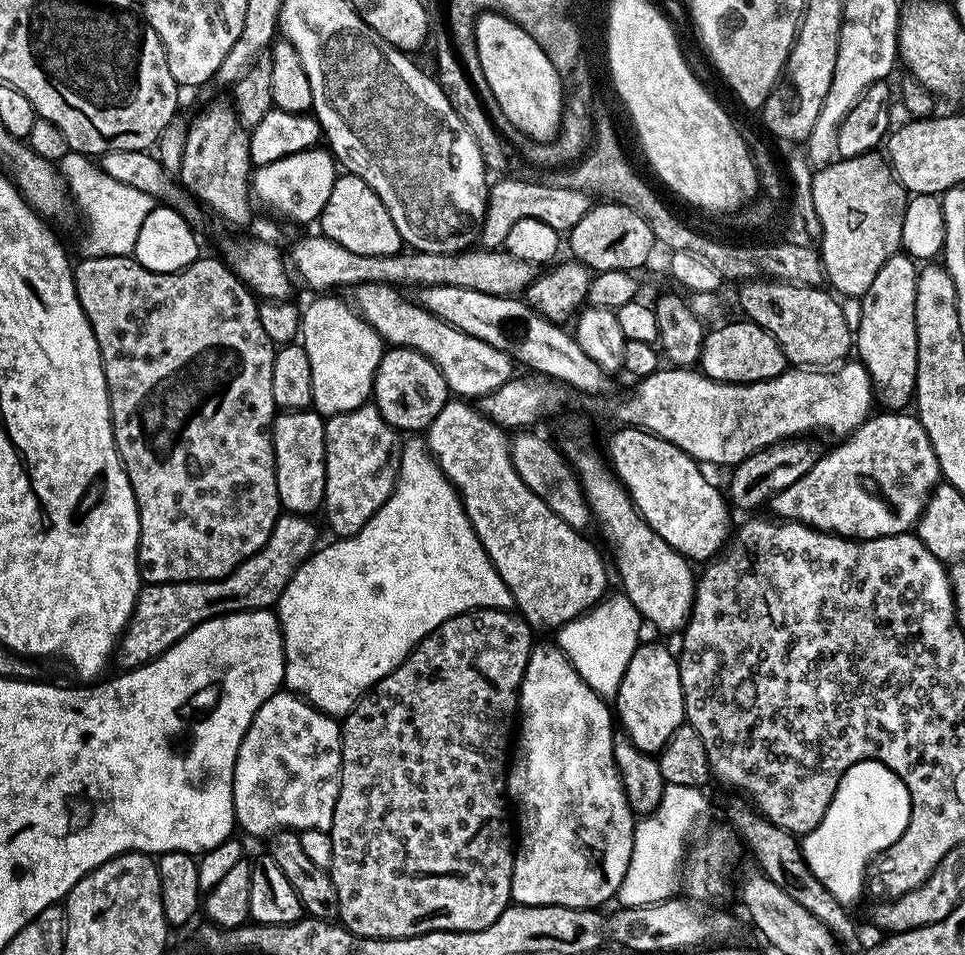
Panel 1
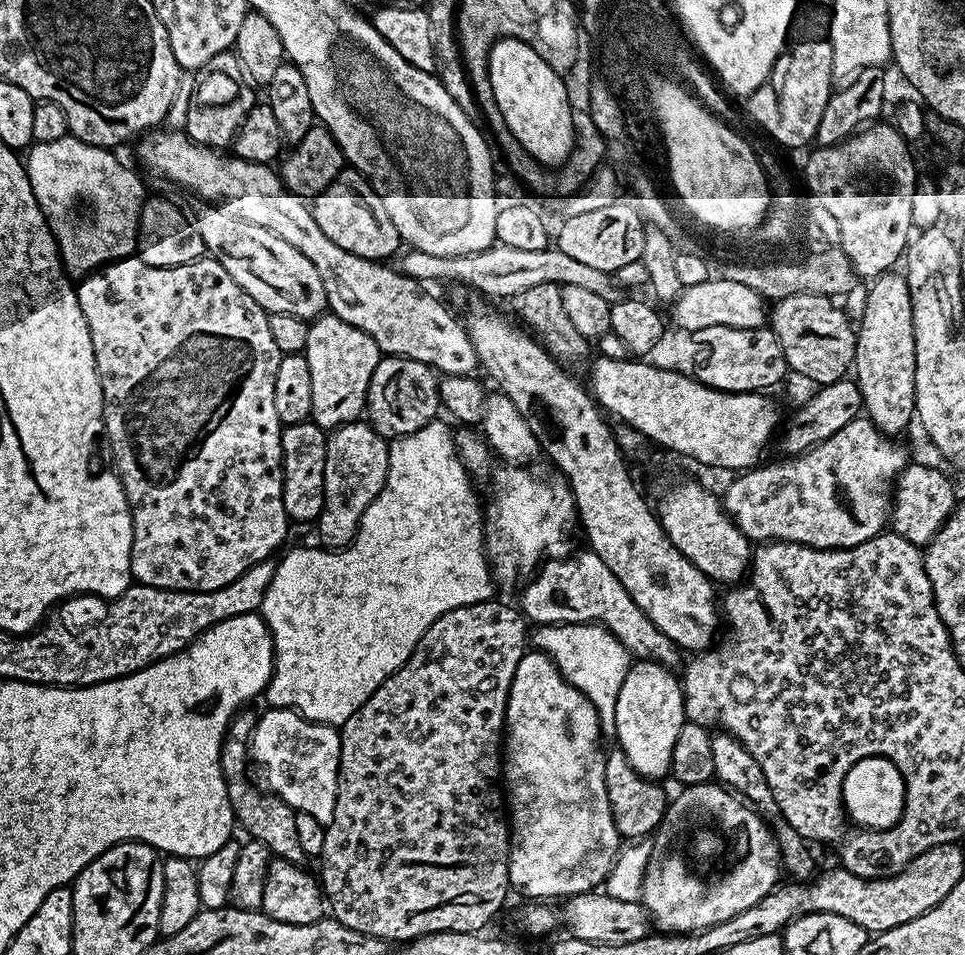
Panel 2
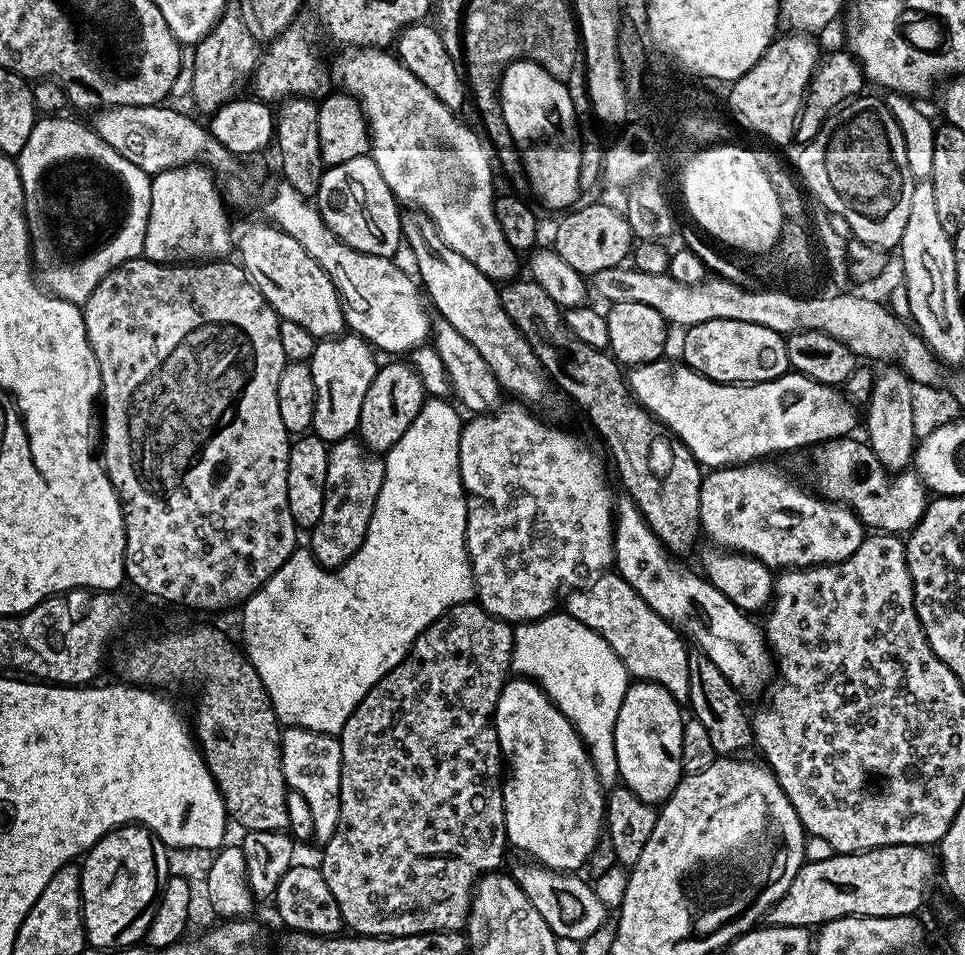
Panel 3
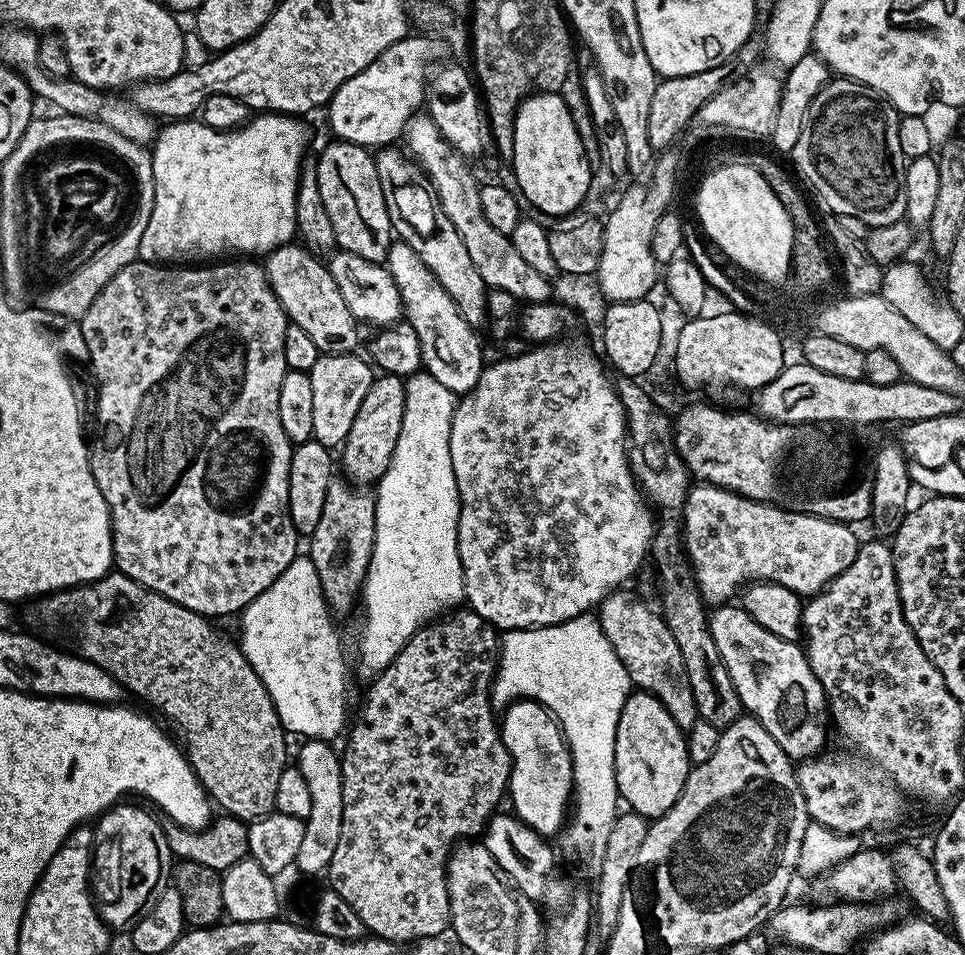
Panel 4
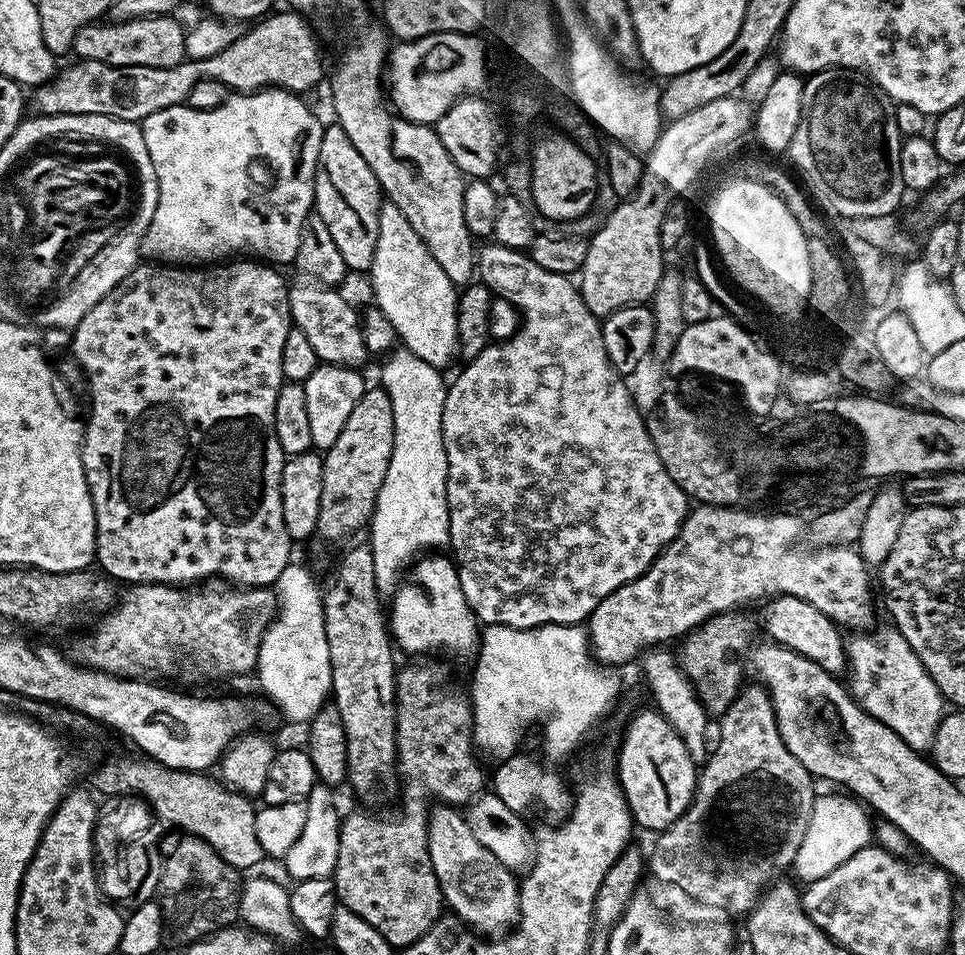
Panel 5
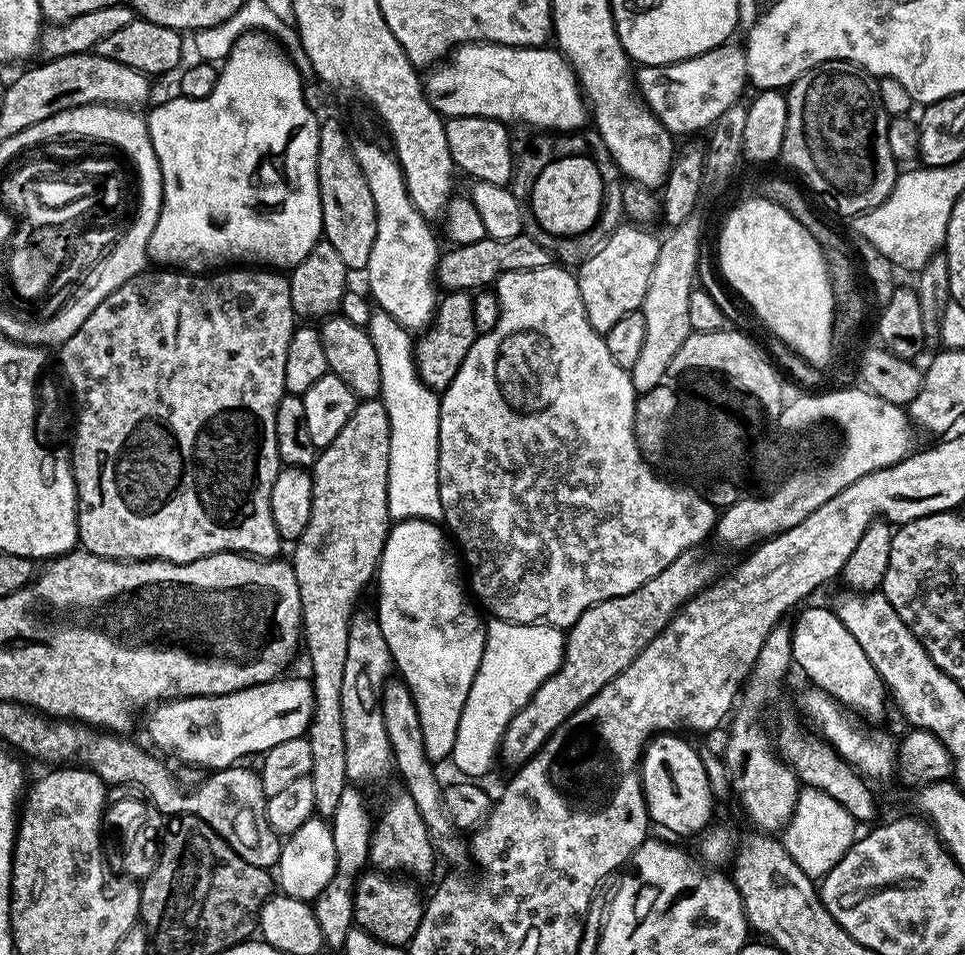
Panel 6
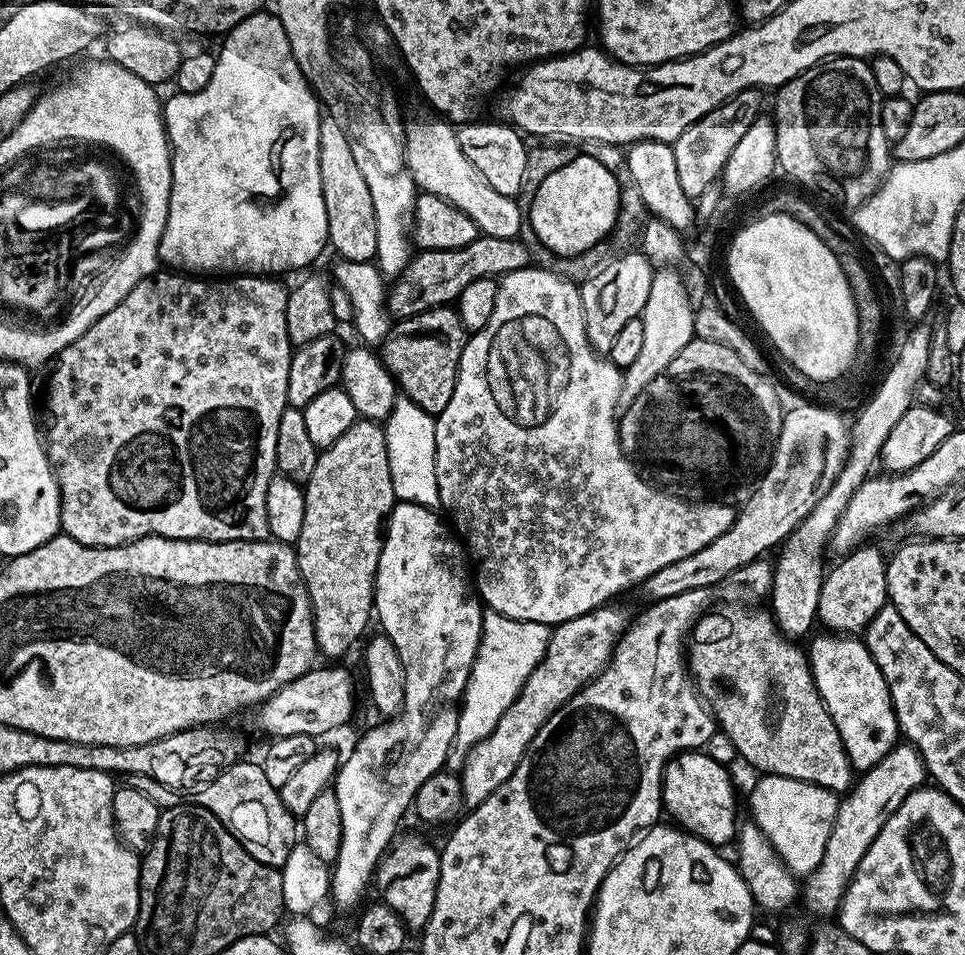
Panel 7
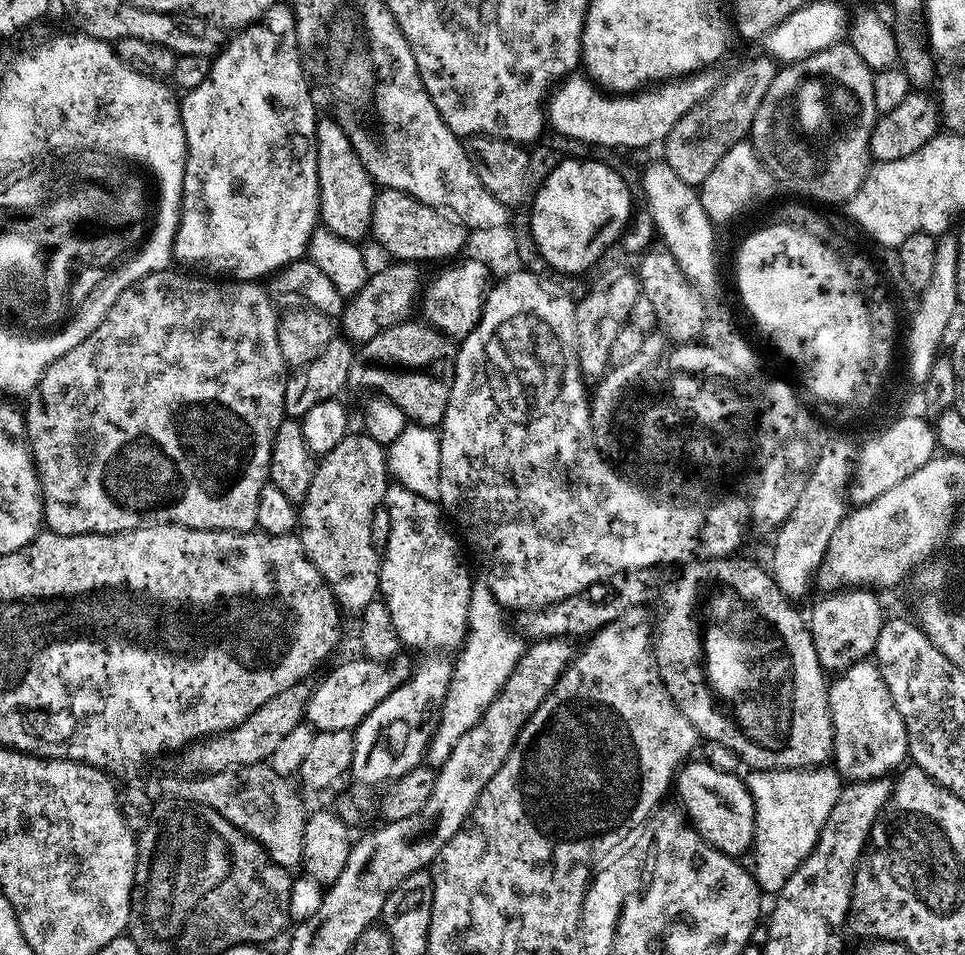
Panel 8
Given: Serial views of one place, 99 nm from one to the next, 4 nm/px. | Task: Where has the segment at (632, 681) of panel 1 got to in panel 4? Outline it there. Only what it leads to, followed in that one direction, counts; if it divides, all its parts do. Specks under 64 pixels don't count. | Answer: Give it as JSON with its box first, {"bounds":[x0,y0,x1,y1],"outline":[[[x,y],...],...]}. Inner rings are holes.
{"bounds":[614,690,690,818],"outline":[[[639,690],[629,695],[618,718],[614,758],[616,788],[621,801],[631,811],[655,818],[666,814],[666,810],[678,802],[690,771],[688,742],[657,696]]]}

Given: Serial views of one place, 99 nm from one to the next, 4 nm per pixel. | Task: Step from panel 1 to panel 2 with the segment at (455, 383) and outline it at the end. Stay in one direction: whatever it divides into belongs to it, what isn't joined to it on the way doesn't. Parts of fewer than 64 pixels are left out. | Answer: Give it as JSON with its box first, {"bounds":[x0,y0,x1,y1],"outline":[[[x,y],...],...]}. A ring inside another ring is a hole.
{"bounds":[139,130,477,376],"outline":[[[149,130],[139,137],[139,144],[140,160],[146,167],[197,192],[204,204],[213,204],[245,222],[255,222],[302,250],[314,262],[318,274],[322,274],[331,315],[373,336],[381,353],[414,358],[447,376],[466,376],[477,371],[476,350],[463,323],[452,317],[451,310],[438,297],[431,296],[421,281],[411,280],[395,267],[387,268],[387,263],[367,260],[350,254],[350,250],[342,250],[342,246],[334,246],[322,234],[322,226],[314,222],[305,197],[291,192],[275,167],[250,162],[235,154],[224,156],[228,154],[205,144],[195,144],[183,131]]]}

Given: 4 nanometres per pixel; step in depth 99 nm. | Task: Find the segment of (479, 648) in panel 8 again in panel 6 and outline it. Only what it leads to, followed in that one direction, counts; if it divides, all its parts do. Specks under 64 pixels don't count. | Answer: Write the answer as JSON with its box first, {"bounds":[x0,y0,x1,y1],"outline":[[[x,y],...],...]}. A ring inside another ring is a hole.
{"bounds":[451,619,565,778],"outline":[[[489,619],[486,624],[484,634],[484,653],[482,654],[482,662],[478,666],[478,674],[474,674],[474,682],[470,686],[470,694],[466,694],[466,706],[462,706],[462,718],[458,718],[458,734],[454,738],[454,746],[452,747],[451,763],[456,763],[456,768],[461,772],[459,774],[464,778],[480,778],[484,776],[492,768],[492,763],[497,763],[500,743],[506,734],[506,730],[510,726],[510,722],[514,718],[514,714],[518,714],[518,710],[522,710],[522,706],[526,706],[526,702],[530,702],[530,698],[534,694],[534,690],[538,690],[538,686],[542,686],[542,682],[546,682],[546,678],[560,669],[560,663],[564,660],[564,641],[565,633],[554,627],[553,624],[515,624],[509,620]]]}

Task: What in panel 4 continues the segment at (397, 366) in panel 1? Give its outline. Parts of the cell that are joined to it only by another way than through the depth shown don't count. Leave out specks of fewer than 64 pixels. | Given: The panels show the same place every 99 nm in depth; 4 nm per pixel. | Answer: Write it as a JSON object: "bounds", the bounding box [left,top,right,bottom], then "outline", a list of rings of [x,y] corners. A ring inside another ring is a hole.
{"bounds":[338,374,406,486],"outline":[[[380,374],[373,379],[370,390],[366,390],[366,398],[362,398],[362,406],[358,406],[358,415],[354,418],[354,426],[350,426],[350,434],[346,434],[342,447],[338,452],[338,464],[342,469],[343,475],[351,480],[357,486],[372,486],[375,485],[386,474],[386,470],[390,466],[390,458],[394,458],[394,446],[398,446],[398,434],[402,434],[402,414],[406,410],[406,390],[404,389],[404,380],[399,376],[389,376]]]}

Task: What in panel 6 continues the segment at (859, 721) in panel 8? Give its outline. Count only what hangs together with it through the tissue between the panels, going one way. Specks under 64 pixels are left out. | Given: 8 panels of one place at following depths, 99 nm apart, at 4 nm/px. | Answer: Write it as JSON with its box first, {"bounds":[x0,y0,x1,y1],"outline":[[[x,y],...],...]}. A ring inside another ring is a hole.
{"bounds":[792,607,886,722],"outline":[[[831,607],[826,608],[808,608],[800,617],[797,618],[796,624],[792,628],[792,659],[795,667],[801,668],[809,676],[811,683],[815,687],[823,690],[827,696],[832,696],[843,704],[845,708],[853,713],[859,714],[865,721],[880,722],[884,716],[884,694],[886,698],[886,687],[884,680],[881,678],[878,670],[871,665],[870,658],[860,646],[853,634],[842,624]]]}

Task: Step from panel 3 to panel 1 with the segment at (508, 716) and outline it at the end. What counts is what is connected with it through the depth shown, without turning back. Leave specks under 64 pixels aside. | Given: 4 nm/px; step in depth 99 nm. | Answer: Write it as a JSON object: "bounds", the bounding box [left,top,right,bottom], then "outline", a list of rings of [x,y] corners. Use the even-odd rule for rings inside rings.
{"bounds":[506,643,636,909],"outline":[[[533,643],[530,650],[530,658],[526,662],[526,674],[520,683],[520,695],[518,697],[518,736],[520,741],[515,741],[514,755],[510,760],[510,767],[506,773],[506,795],[514,805],[514,816],[520,819],[518,824],[518,847],[514,852],[512,861],[512,900],[517,904],[526,906],[570,906],[571,908],[595,908],[599,909],[608,899],[615,897],[622,886],[622,878],[626,878],[626,866],[630,866],[630,854],[634,846],[634,830],[636,820],[632,807],[626,802],[626,794],[623,790],[622,778],[615,766],[614,746],[612,736],[614,733],[614,712],[606,705],[605,697],[600,696],[574,670],[570,658],[560,649],[559,644]]]}

